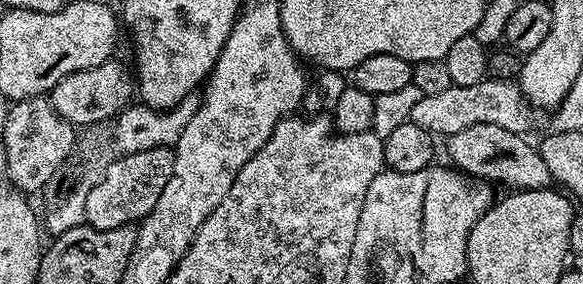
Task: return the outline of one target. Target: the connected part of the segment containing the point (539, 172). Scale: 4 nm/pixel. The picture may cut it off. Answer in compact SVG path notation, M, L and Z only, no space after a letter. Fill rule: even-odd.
M468 125L468 129L449 135L445 143L449 162L475 180L503 183L511 192L549 188L552 180L548 165L544 165L544 157L540 157L537 146L526 138L517 131L500 129L500 125Z

